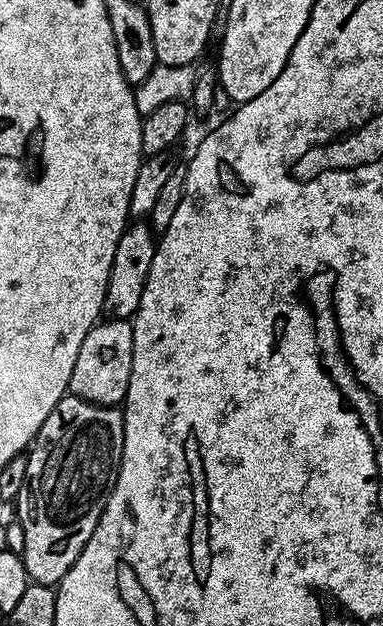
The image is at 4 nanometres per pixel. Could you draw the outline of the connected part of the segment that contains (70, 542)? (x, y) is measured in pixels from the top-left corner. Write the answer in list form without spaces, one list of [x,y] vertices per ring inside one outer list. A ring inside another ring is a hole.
[[[70,395],[61,398],[57,407],[49,411],[49,419],[41,423],[39,434],[31,442],[26,454],[25,483],[17,498],[17,520],[25,533],[25,547],[21,556],[25,571],[34,584],[58,586],[63,576],[73,567],[73,563],[77,563],[85,543],[89,543],[105,511],[111,488],[115,486],[124,439],[122,408],[114,405],[94,405]]]

